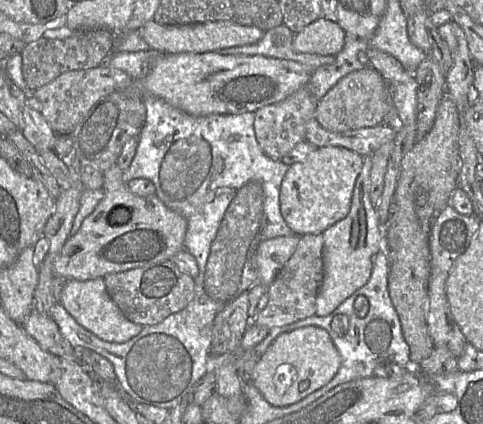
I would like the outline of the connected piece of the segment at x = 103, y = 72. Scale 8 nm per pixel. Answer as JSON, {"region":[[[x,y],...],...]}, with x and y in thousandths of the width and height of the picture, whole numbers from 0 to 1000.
{"region":[[[213,149],[195,160],[126,175],[104,196],[70,212],[70,229],[85,243],[85,269],[106,304],[118,318],[147,318],[159,292],[205,236],[236,215],[263,210],[275,191],[257,167]]]}

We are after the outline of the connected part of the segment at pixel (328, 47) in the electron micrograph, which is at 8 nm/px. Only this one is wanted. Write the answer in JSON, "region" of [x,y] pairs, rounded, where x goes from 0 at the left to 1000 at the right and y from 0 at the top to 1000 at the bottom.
{"region":[[[658,45],[607,90],[607,113],[621,125],[698,130],[714,104],[716,78],[702,57],[679,45]]]}

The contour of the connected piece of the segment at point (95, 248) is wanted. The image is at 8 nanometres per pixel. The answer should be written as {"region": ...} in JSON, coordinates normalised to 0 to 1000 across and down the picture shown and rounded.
{"region":[[[240,387],[213,408],[217,460],[164,542],[137,566],[110,627],[114,653],[166,663],[217,653],[228,644],[352,613],[381,587],[385,517],[348,491],[321,458],[286,462],[273,455],[253,410]]]}

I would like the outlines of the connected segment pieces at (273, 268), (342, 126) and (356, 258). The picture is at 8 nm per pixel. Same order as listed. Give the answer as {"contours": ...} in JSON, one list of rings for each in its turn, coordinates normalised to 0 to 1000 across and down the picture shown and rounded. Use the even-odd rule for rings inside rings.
{"contours":[[[[580,557],[542,568],[530,590],[534,660],[559,675],[578,639],[611,594],[621,557]]],[[[772,158],[725,170],[706,184],[656,243],[652,278],[689,311],[712,311],[789,292],[812,245],[810,203]]],[[[752,368],[752,394],[731,446],[720,507],[669,550],[671,653],[654,705],[654,741],[669,748],[687,738],[737,684],[756,672],[770,644],[774,608],[789,590],[795,538],[781,493],[766,472],[768,368]]]]}

